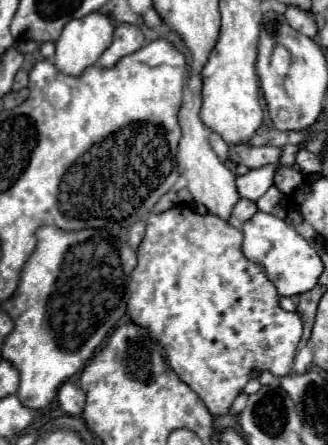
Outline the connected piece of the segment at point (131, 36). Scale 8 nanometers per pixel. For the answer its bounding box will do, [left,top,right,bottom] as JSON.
[98,24,146,68]

